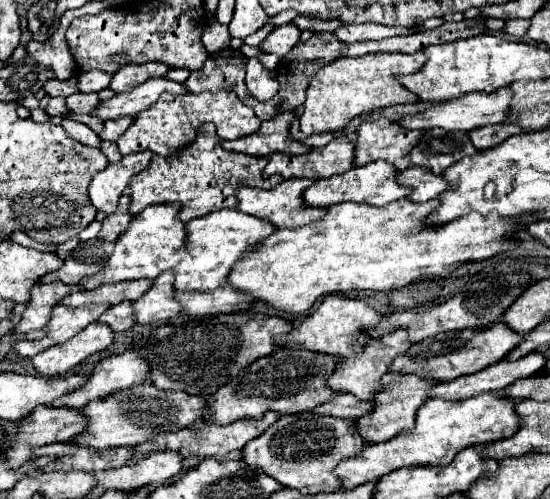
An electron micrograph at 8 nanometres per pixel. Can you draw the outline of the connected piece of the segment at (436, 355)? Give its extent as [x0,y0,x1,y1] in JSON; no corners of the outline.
[389,323,523,383]

